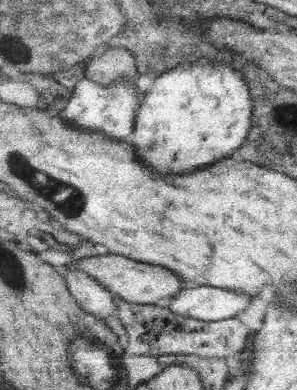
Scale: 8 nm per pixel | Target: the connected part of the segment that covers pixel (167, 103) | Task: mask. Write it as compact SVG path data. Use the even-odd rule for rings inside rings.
M216 59L191 61L157 75L136 111L136 126L125 140L157 173L191 173L223 161L248 140L254 99L245 76Z

